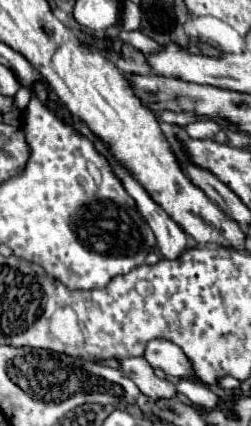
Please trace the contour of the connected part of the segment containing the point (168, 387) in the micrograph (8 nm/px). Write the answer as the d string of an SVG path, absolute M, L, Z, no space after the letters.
M122 358L120 362L120 372L130 378L140 392L152 398L172 398L176 396L176 386L174 382L160 380L154 372L152 366L144 358Z

